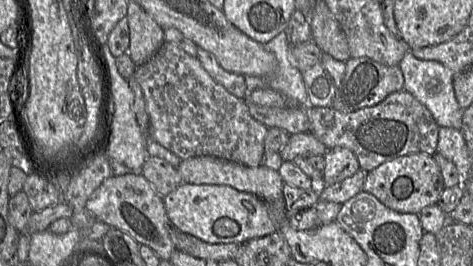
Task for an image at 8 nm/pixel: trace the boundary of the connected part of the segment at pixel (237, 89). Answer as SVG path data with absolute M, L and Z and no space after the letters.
M198 49L196 58L211 78L222 85L230 94L240 99L246 97L245 76L226 71L213 54L204 49Z

